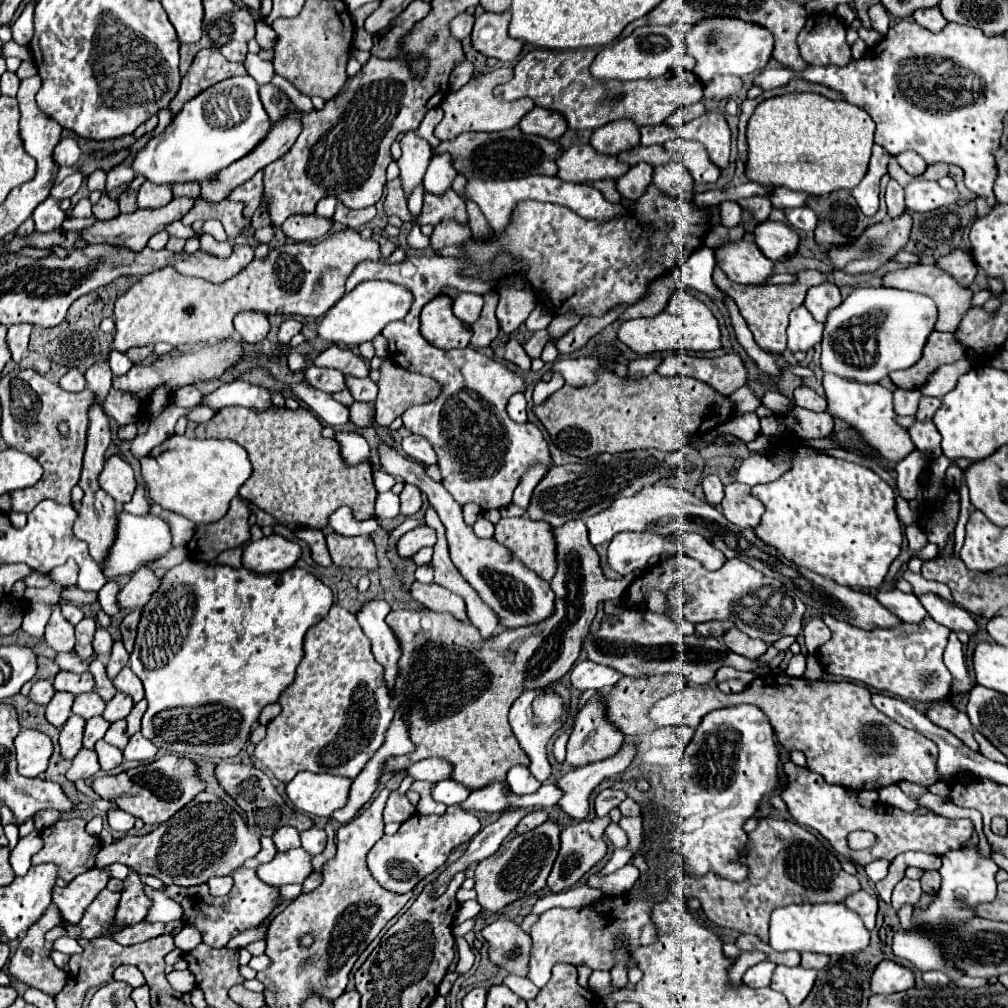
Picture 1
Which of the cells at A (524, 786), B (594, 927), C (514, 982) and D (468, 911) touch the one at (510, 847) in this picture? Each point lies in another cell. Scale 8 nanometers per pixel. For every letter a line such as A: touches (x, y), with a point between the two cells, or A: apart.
A: apart
B: apart
C: apart
D: touches (479, 904)

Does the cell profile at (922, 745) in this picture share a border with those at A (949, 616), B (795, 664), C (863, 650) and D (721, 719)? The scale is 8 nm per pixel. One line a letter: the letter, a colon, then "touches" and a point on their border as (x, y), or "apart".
A: apart
B: touches (792, 676)
C: touches (852, 681)
D: touches (747, 704)

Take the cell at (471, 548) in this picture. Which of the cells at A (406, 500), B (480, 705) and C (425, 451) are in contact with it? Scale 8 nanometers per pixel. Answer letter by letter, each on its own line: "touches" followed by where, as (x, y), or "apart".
A: touches (414, 485)
B: touches (542, 620)
C: touches (415, 460)

